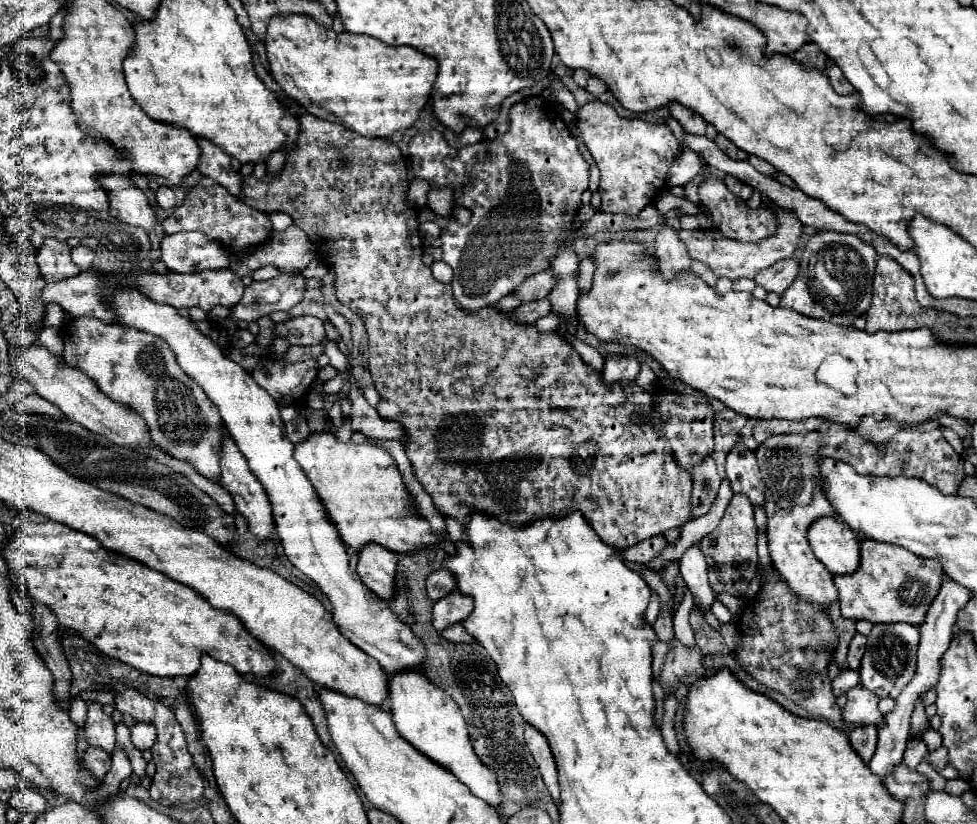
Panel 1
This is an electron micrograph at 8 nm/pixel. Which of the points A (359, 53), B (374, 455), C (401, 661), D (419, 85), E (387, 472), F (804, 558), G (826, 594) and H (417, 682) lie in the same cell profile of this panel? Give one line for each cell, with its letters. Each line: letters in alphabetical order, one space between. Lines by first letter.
A D
B E
C
F G
H

